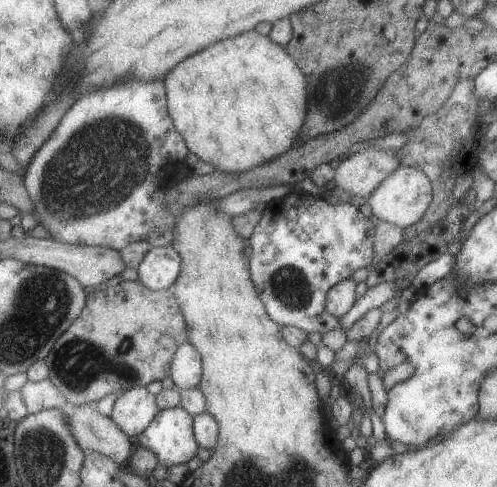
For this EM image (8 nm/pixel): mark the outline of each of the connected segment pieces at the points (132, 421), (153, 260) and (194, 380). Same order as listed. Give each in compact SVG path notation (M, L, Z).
M133 387L115 398L108 416L131 440L141 434L159 410L156 398L145 387Z
M169 245L151 247L136 269L138 279L152 291L171 289L180 271L180 256Z
M185 341L174 352L169 378L177 390L197 389L202 375L202 362L199 353Z

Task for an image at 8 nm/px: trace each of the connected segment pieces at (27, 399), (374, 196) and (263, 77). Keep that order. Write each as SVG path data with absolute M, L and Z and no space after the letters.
M48 378L35 382L27 379L18 391L28 413L36 413L43 409L60 409L66 403Z
M404 163L388 174L381 184L365 198L365 210L378 220L390 222L404 229L416 223L424 215L431 199L432 186L428 176L410 163Z
M245 31L233 38L221 39L209 48L200 50L191 56L180 60L163 78L166 92L166 107L173 121L175 130L184 140L188 152L192 152L209 169L221 171L222 173L242 173L250 168L261 166L270 160L280 157L290 148L299 144L299 134L302 124L307 116L307 89L304 74L299 70L297 63L287 54L280 44L273 42L268 36L263 36L255 31Z

